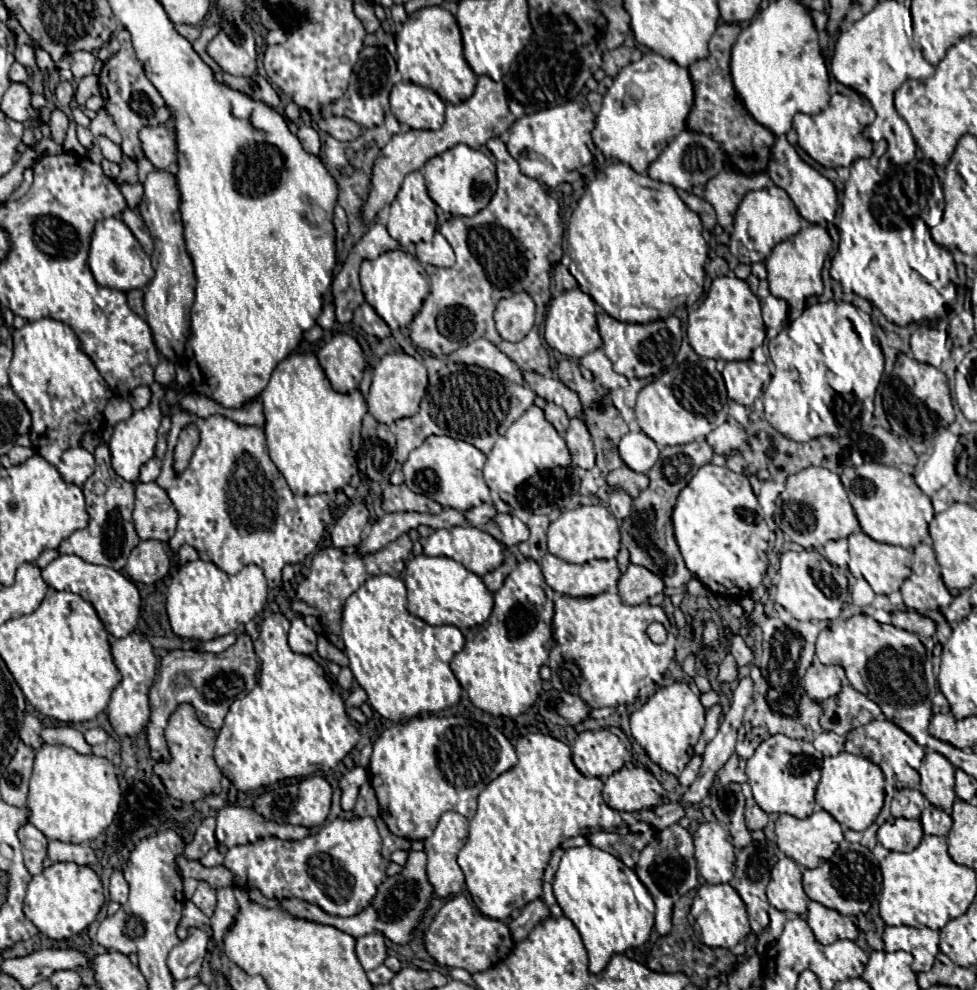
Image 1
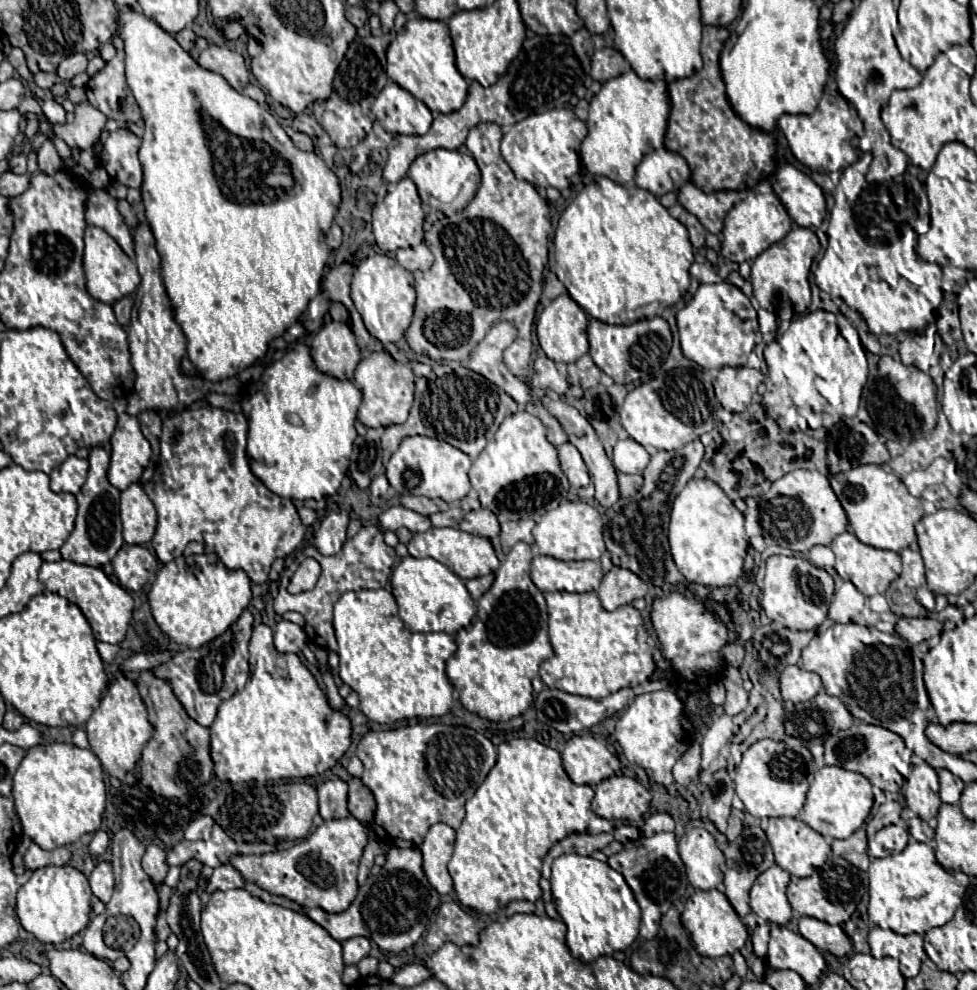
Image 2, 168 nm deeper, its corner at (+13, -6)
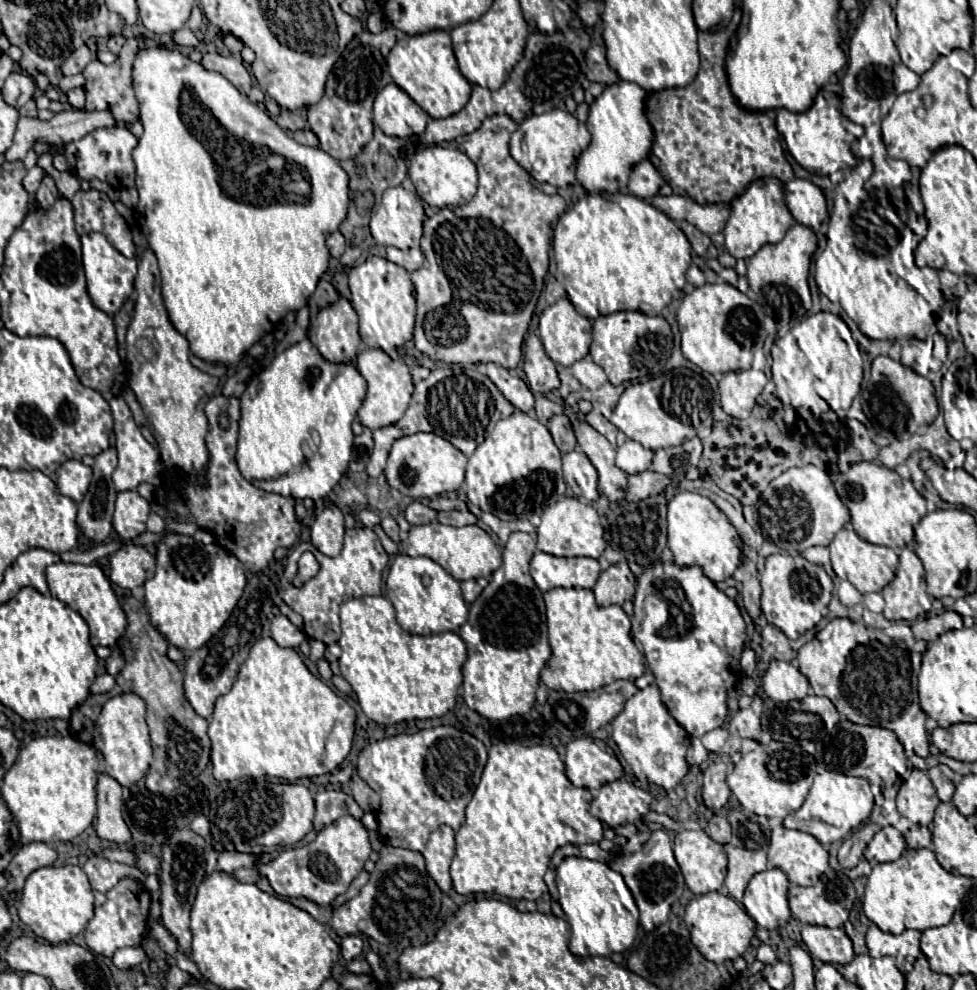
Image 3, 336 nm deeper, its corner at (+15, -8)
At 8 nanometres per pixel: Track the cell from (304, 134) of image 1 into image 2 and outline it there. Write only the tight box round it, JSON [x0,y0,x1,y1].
[289,128,313,150]

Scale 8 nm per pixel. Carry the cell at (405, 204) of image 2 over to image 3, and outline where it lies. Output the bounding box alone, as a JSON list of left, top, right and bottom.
[369,186,425,250]

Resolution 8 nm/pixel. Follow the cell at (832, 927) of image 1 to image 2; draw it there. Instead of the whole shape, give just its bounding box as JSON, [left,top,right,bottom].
[799,916,853,958]

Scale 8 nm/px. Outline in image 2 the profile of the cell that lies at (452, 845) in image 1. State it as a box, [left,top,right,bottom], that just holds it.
[421,824,455,894]

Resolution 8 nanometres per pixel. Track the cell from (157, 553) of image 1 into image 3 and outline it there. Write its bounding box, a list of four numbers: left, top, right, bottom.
[109,546,155,590]

